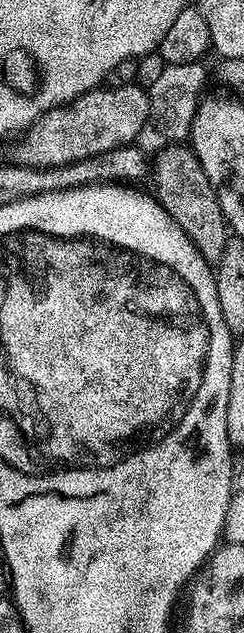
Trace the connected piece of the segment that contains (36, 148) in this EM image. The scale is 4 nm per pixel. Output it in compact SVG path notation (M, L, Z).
M136 82L122 88L94 88L70 104L44 112L30 128L24 129L20 137L19 163L28 168L63 168L95 154L132 145L147 120L147 114L147 91Z

